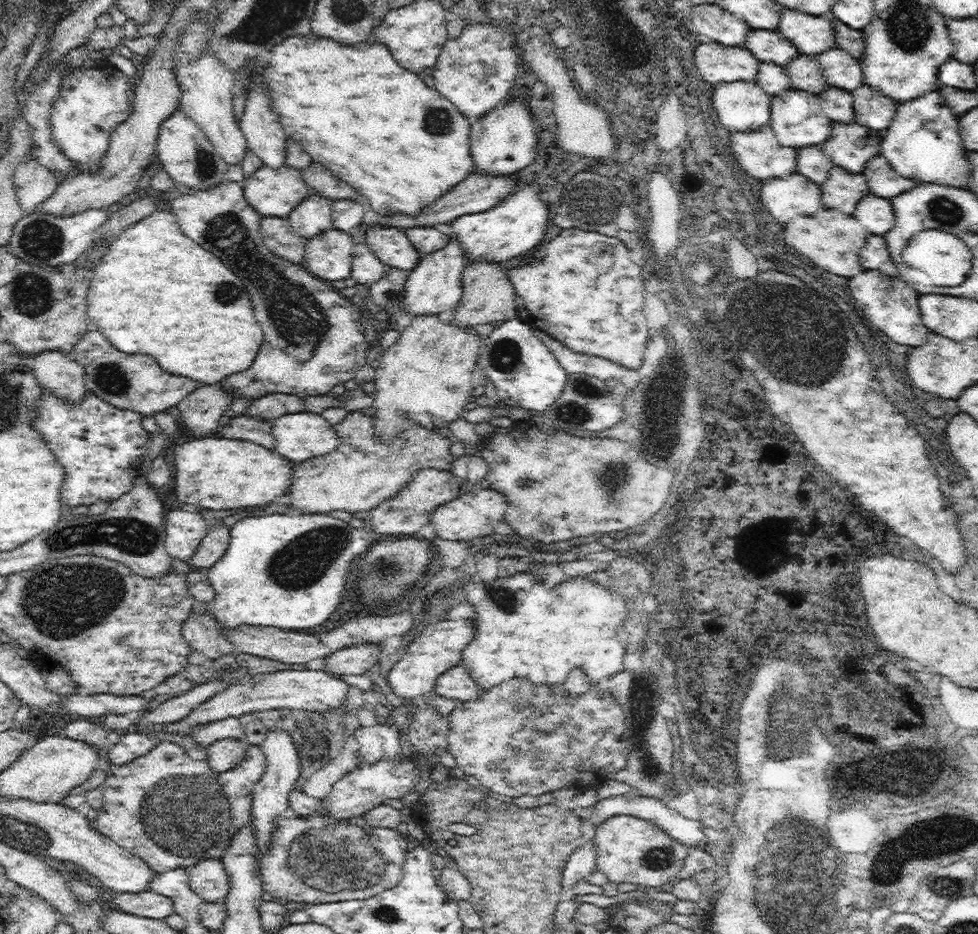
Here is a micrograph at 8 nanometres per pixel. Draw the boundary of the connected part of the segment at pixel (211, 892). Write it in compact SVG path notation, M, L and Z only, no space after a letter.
M221 859L197 862L188 869L189 885L204 901L225 902L229 893L229 876Z

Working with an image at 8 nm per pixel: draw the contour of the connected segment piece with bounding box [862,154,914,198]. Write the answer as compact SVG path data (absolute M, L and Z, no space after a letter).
M882 154L876 155L866 163L863 173L870 184L870 190L882 198L896 198L900 193L914 188L914 180L898 175Z

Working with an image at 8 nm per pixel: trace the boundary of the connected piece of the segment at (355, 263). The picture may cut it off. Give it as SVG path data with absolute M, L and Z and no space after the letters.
M354 244L351 260L351 277L360 284L378 282L386 272L386 266L372 252L368 244Z

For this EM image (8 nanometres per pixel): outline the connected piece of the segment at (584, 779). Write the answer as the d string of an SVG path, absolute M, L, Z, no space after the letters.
M574 668L562 686L537 684L531 682L529 678L514 678L506 680L490 690L483 690L476 701L458 702L456 708L449 715L447 751L455 758L457 766L464 771L464 774L475 776L476 780L480 782L480 786L492 795L501 796L504 794L504 796L516 798L522 795L540 796L548 792L556 792L562 788L574 789L576 792L586 789L597 790L612 777L616 770L622 770L628 764L628 747L626 747L626 740L623 739L624 728L626 728L626 716L624 716L622 706L614 700L613 695L609 691L596 688L582 671L582 668Z

